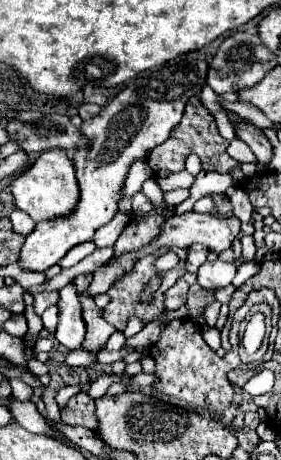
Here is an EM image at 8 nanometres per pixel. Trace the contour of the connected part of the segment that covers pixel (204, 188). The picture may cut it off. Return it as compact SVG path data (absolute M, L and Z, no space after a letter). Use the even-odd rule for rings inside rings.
M201 170L195 176L195 182L191 186L191 196L185 202L181 202L179 206L175 206L175 212L189 212L199 198L203 198L207 194L213 194L213 192L225 192L231 186L233 186L233 176L231 174L215 174L215 172Z

